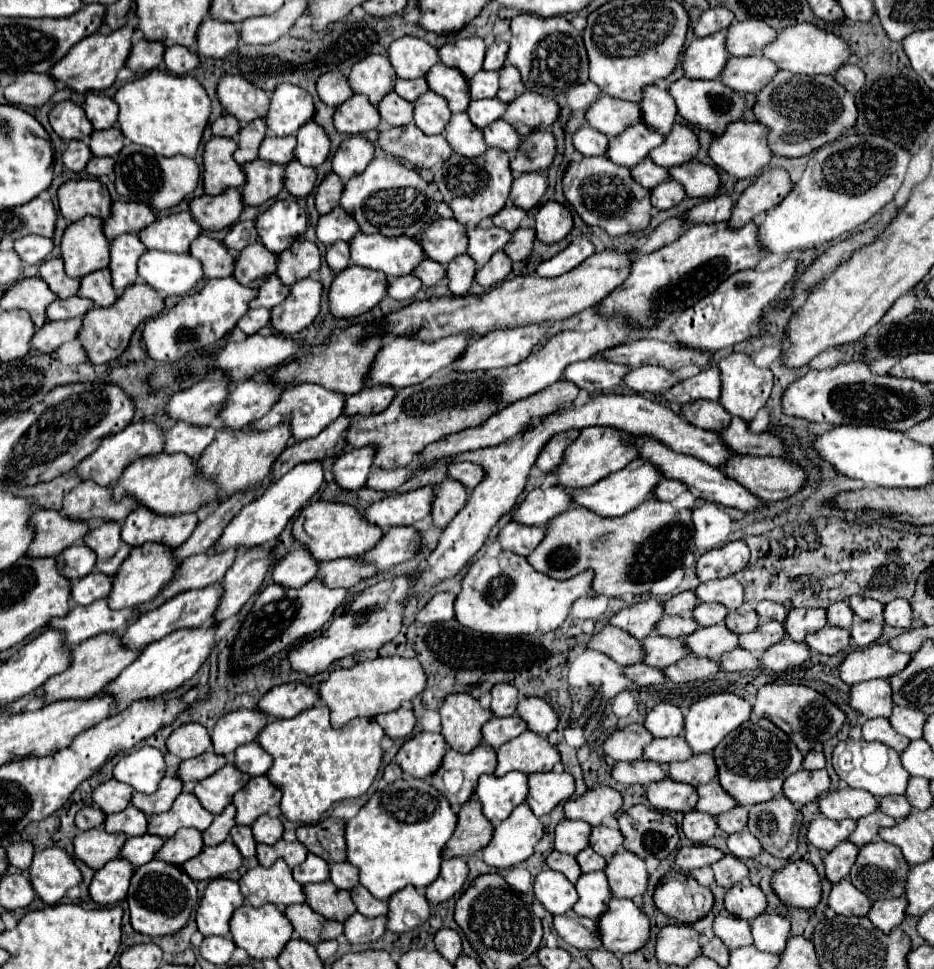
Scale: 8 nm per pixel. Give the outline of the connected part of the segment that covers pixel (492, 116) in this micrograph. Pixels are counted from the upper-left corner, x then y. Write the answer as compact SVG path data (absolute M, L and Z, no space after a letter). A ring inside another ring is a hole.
M498 98L472 100L470 102L470 108L468 108L468 116L470 116L470 120L478 128L486 128L488 124L500 120L504 112L506 112L506 104L502 100L498 100Z

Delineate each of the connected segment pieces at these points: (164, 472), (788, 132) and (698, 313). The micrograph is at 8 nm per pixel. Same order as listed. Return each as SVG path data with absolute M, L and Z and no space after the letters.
M158 454L148 456L144 460L132 462L120 476L120 480L114 484L114 500L122 500L124 496L134 498L144 508L156 512L156 514L186 514L186 512L198 512L202 506L216 500L218 488L210 480L202 480L196 474L194 460L184 454Z
M780 70L776 78L758 92L754 114L770 128L768 144L776 156L798 158L844 136L858 118L854 94L840 86L834 76L804 76Z
M784 260L770 270L742 270L724 280L714 292L706 298L698 300L692 308L688 308L680 318L672 324L670 332L676 336L676 342L684 348L702 350L702 352L718 352L722 348L730 348L746 338L750 338L750 326L760 324L760 316L764 310L772 308L778 302L782 288L794 278L796 262Z

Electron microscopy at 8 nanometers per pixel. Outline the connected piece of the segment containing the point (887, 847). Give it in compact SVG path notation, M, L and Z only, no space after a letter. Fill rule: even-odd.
M876 840L876 842L870 842L870 844L860 848L858 860L856 860L856 864L852 866L852 872L850 872L850 880L860 892L870 896L870 900L900 898L906 892L908 868L910 868L910 864L904 860L898 846L888 844L884 840Z

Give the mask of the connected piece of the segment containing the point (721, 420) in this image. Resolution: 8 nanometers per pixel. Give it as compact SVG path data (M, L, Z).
M696 400L692 404L682 406L682 416L686 422L690 422L696 428L702 430L722 430L730 424L728 412L724 412L724 408L720 408L718 402L712 400Z

